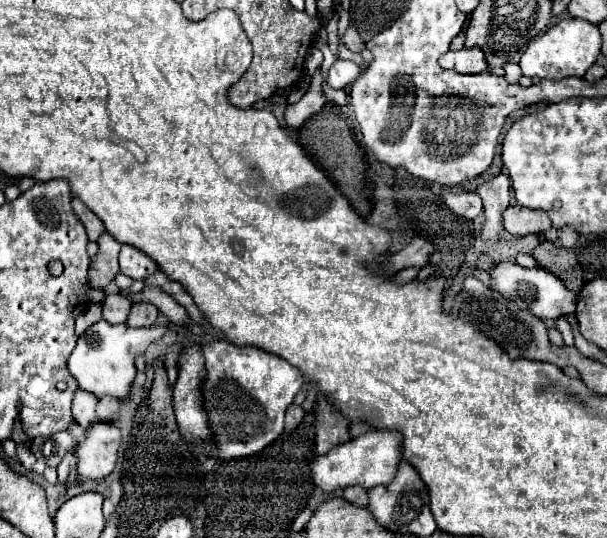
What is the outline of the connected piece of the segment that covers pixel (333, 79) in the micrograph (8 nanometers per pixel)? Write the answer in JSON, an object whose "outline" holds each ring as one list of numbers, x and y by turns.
{"outline":[[336,60,330,68,330,74,328,74,328,84,332,88,346,88,350,86,358,76,362,74,362,68,356,64,356,62,350,62,350,60]]}

